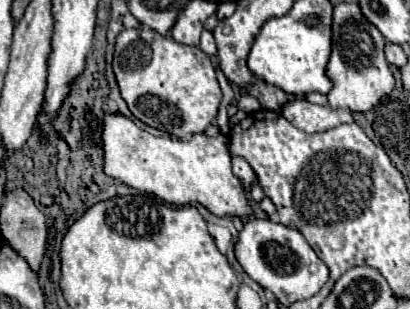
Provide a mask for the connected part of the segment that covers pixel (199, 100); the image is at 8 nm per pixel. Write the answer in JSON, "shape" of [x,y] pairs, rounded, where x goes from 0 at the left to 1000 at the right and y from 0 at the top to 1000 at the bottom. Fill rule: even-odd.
{"shape":[[[356,84],[341,97],[302,97],[302,104],[293,104],[293,117],[283,129],[273,220],[278,220],[283,259],[288,259],[298,317],[307,324],[317,362],[371,414],[400,421],[429,447],[449,447],[449,440],[463,440],[478,427],[498,427],[502,408],[532,369],[532,350],[541,330],[541,291],[527,259],[527,220],[512,201],[507,175],[498,175],[478,149],[449,149]]]}

